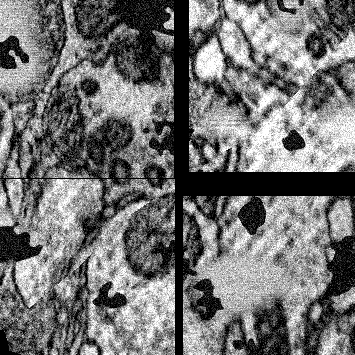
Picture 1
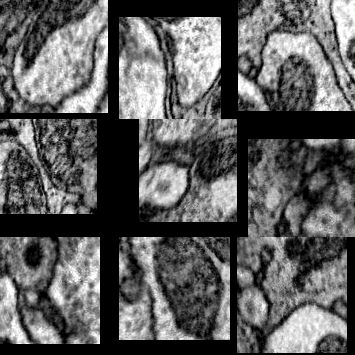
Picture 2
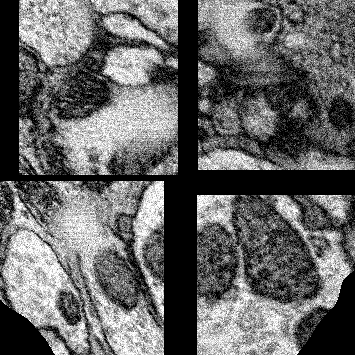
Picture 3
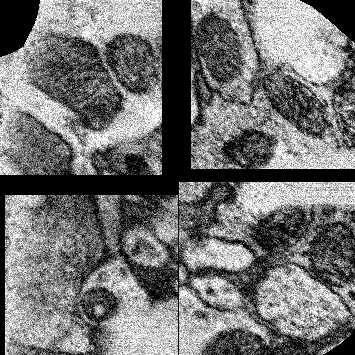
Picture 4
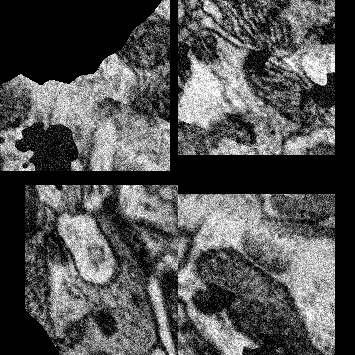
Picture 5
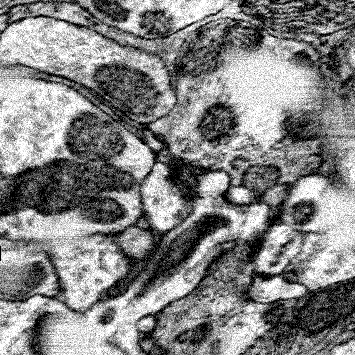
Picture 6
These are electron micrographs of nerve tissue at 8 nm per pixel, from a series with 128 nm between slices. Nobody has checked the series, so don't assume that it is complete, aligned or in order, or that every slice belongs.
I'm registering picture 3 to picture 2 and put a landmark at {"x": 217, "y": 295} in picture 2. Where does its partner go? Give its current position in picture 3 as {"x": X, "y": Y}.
{"x": 266, "y": 287}

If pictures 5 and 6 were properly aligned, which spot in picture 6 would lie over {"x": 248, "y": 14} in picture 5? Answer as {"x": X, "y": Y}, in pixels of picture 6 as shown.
{"x": 291, "y": 7}

